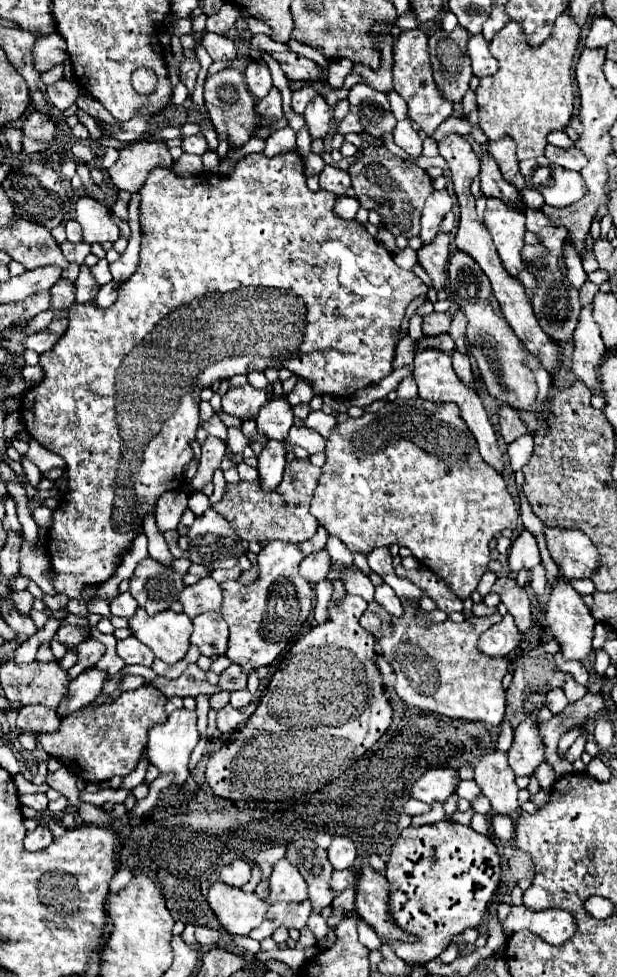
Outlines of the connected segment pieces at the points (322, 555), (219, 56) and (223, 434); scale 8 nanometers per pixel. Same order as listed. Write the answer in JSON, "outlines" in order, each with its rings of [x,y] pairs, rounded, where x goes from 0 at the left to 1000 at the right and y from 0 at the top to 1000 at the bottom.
{"outlines":[[[[522,562],[519,566],[506,566],[499,568],[489,576],[486,576],[486,589],[499,595],[522,595],[528,591],[535,582],[535,570],[532,570],[532,564]]],[[[327,34],[327,48],[337,52],[344,62],[379,62],[382,60],[382,46],[379,42],[350,36],[350,34]]],[[[347,425],[340,431],[327,433],[327,437],[337,441],[339,445],[347,445],[347,447],[357,448],[368,455],[368,437],[360,433],[353,425]]]]}

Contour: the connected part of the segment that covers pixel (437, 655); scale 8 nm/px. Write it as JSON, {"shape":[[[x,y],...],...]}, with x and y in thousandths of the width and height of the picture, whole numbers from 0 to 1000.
{"shape":[[[603,615],[583,632],[583,640],[609,652],[609,668],[622,670],[639,685],[642,711],[668,724],[729,734],[733,738],[810,742],[820,720],[814,695],[823,689],[823,675],[781,670],[771,664],[771,658],[775,652],[794,640],[814,636],[815,631],[802,627],[788,632],[765,631],[749,638],[723,634],[720,638],[681,640],[674,638],[674,615],[652,615],[652,623],[652,632],[639,632]]]}

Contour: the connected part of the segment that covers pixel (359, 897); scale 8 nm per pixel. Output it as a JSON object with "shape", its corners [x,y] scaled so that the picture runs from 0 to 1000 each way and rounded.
{"shape":[[[590,885],[587,898],[577,912],[577,934],[622,961],[674,965],[677,959],[655,955],[629,934],[629,902],[619,894],[606,892],[600,885]]]}

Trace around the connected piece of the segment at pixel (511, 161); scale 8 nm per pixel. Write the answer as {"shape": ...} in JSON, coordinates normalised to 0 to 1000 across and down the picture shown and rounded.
{"shape":[[[817,140],[810,144],[797,144],[791,146],[791,157],[801,161],[801,165],[807,167],[810,171],[810,177],[814,181],[836,189],[840,193],[849,193],[853,191],[853,185],[849,181],[843,179],[840,175],[840,161],[836,161],[836,146],[827,142],[827,140]]]}

